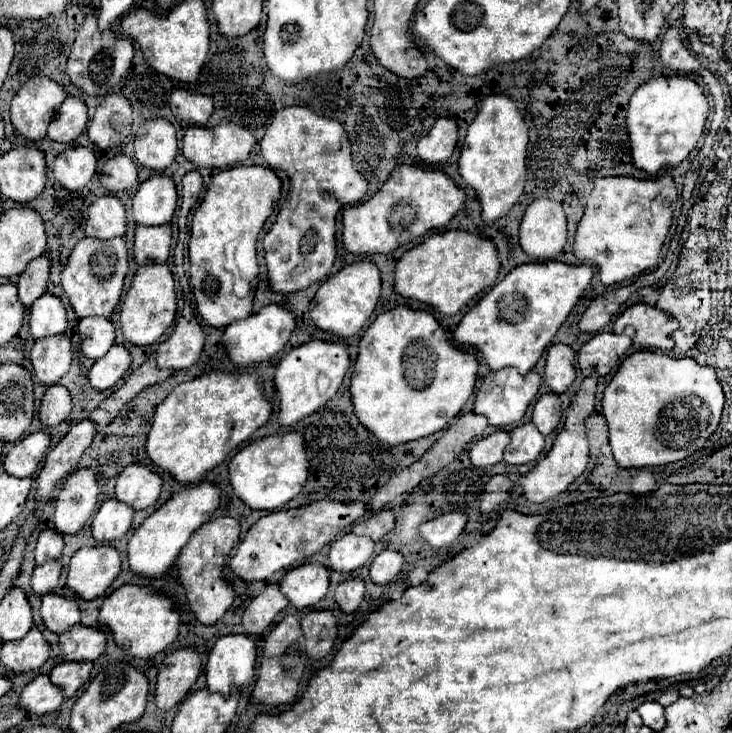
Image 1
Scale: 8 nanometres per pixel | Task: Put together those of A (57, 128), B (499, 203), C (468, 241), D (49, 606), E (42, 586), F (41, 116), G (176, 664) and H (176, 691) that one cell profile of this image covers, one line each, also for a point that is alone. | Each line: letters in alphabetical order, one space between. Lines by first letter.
A
B
C
D
E
F
G H

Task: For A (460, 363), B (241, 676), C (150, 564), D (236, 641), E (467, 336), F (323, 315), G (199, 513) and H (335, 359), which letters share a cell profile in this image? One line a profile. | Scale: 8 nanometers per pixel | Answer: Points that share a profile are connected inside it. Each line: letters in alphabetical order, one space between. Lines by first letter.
A
B D
C G
E
F
H

